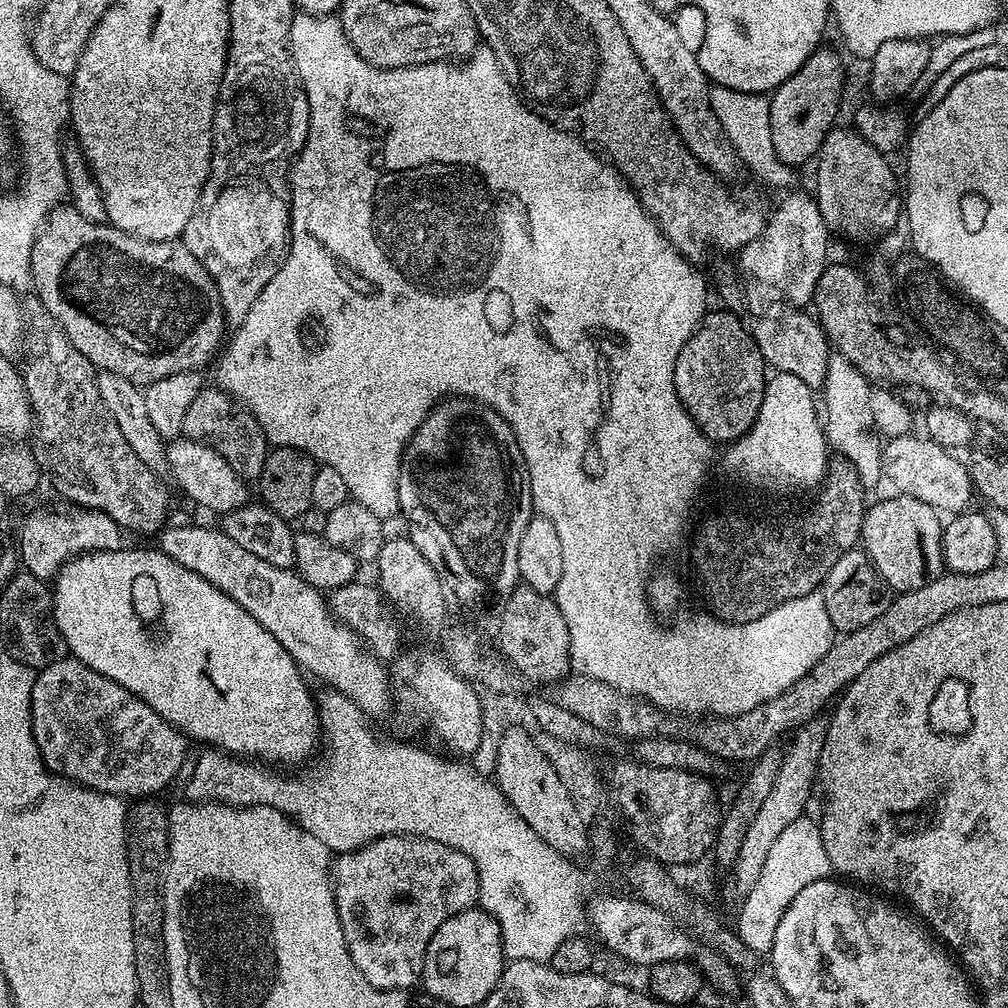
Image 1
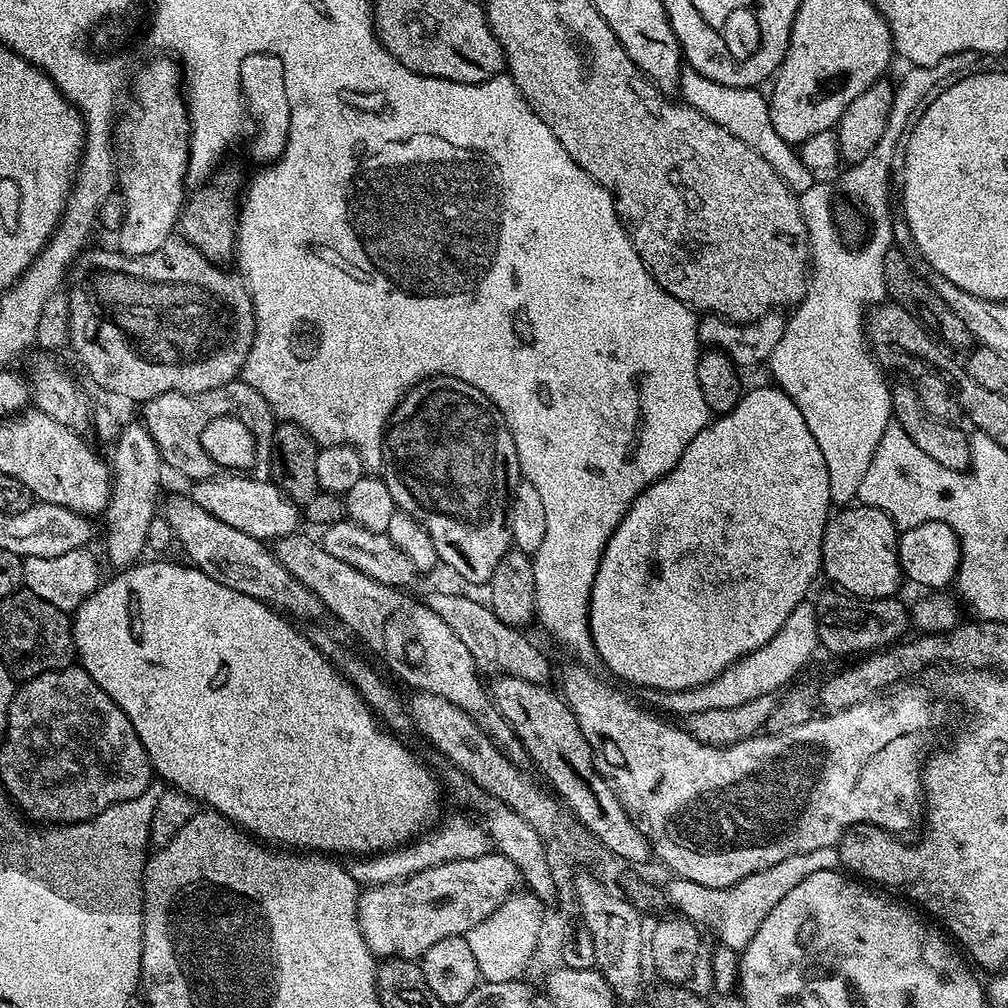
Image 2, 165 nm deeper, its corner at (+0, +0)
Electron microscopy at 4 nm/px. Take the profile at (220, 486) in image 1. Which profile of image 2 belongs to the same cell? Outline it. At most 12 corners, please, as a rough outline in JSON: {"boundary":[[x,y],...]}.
{"boundary":[[210,476],[190,489],[218,522],[275,542],[302,524],[272,483]]}

